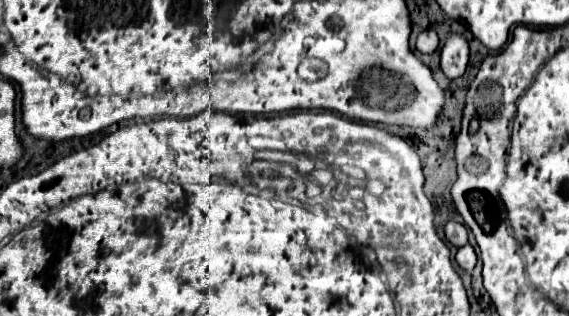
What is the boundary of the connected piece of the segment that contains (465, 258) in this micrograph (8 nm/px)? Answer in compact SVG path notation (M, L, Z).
M466 244L464 248L460 248L458 254L456 254L456 262L466 272L472 272L472 268L476 266L476 252L474 252L474 248L470 244Z

